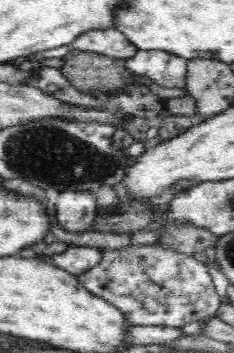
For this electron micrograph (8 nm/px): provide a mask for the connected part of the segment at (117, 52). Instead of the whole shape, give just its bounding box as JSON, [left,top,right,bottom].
[69,27,138,59]

